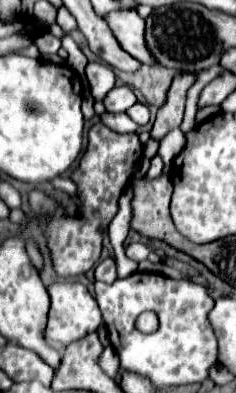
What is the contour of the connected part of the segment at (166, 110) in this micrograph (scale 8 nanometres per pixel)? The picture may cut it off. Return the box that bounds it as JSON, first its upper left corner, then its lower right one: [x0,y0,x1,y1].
[151,74,197,140]

